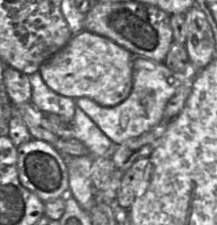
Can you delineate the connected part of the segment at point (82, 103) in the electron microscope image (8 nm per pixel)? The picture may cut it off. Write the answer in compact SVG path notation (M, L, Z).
M134 56L132 90L123 102L113 107L104 107L90 98L81 97L75 99L75 103L115 145L120 145L130 138L146 133L164 120L165 107L178 87L187 80L194 81L199 71L189 61L182 71L174 72L164 62Z

